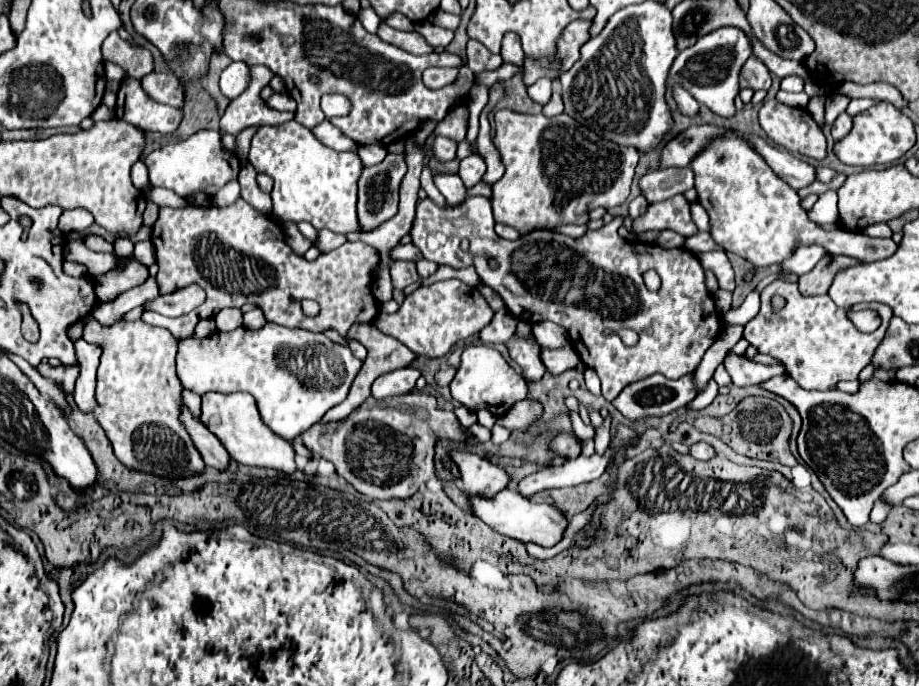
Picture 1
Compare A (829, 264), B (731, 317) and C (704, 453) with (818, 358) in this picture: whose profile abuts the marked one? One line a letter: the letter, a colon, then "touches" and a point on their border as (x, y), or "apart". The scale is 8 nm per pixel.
A: touches (809, 295)
B: touches (758, 310)
C: apart

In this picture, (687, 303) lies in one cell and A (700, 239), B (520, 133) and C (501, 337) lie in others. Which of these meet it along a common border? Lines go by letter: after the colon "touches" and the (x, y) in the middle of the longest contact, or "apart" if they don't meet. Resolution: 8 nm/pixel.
A: touches (690, 250)
B: touches (537, 229)
C: touches (511, 313)

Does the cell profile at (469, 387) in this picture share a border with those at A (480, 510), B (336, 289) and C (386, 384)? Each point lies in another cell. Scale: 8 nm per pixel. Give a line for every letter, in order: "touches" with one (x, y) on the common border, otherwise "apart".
A: apart
B: apart
C: apart

